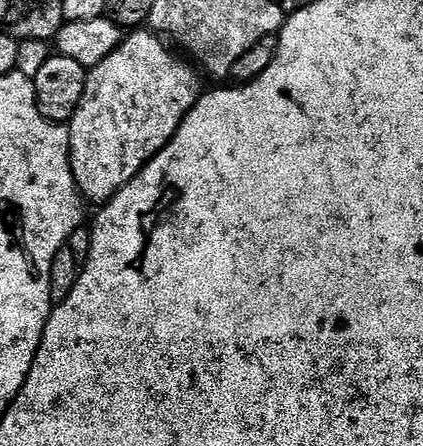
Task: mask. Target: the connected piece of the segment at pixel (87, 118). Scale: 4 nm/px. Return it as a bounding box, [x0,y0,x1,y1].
[68,29,199,205]

